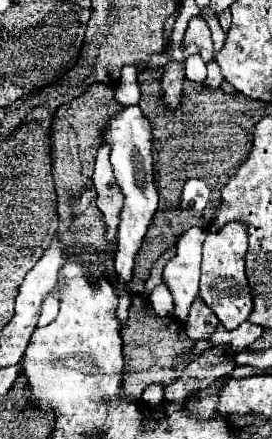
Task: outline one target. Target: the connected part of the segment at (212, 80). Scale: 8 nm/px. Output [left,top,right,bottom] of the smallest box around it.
[205,62,225,88]

